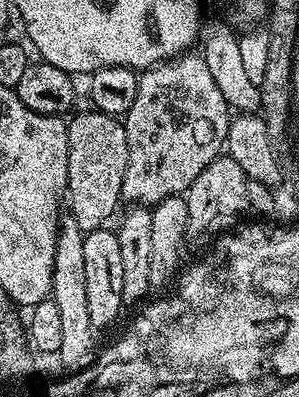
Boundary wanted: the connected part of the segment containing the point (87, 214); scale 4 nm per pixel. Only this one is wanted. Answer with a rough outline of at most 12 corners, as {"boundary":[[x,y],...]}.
{"boundary":[[119,116],[68,121],[66,209],[84,234],[122,205]]}

